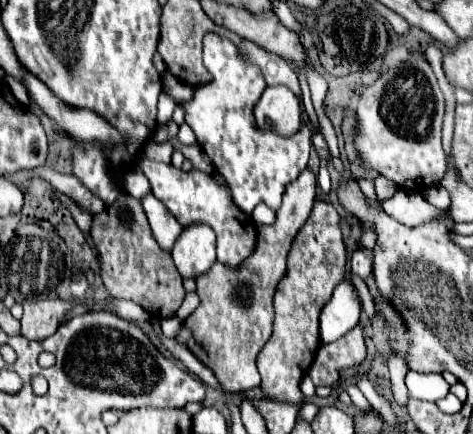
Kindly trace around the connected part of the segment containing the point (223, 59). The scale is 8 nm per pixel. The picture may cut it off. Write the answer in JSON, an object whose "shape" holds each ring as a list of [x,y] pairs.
{"shape":[[[213,33],[205,35],[203,63],[213,75],[213,81],[197,87],[193,99],[181,103],[185,123],[195,131],[201,149],[213,159],[217,173],[229,185],[233,203],[237,203],[241,211],[251,215],[253,207],[259,203],[277,211],[285,187],[307,167],[311,131],[303,125],[295,135],[279,137],[271,131],[261,131],[253,123],[253,105],[267,85],[257,65],[239,59],[239,49],[233,41]]]}

